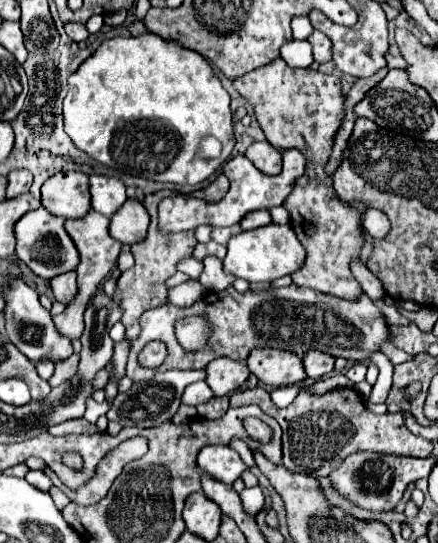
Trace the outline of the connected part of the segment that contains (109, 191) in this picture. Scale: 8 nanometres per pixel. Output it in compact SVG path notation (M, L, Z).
M90 175L90 195L92 195L92 209L110 217L126 201L126 187L120 179Z

